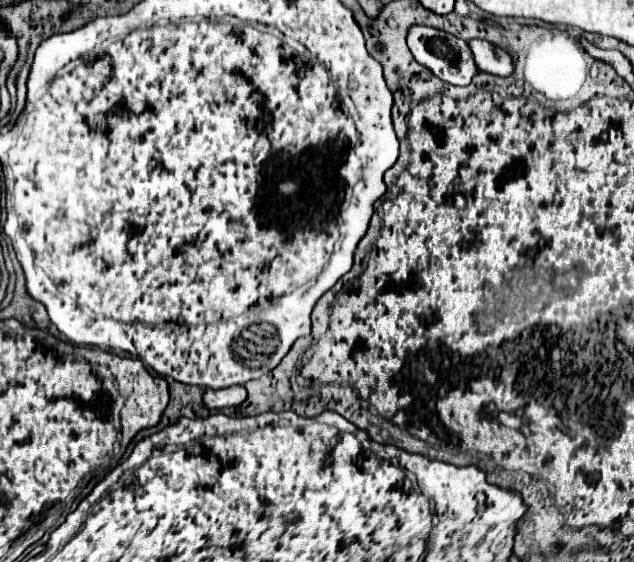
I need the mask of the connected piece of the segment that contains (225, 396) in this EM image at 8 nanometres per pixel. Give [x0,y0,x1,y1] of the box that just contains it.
[204,386,248,410]

